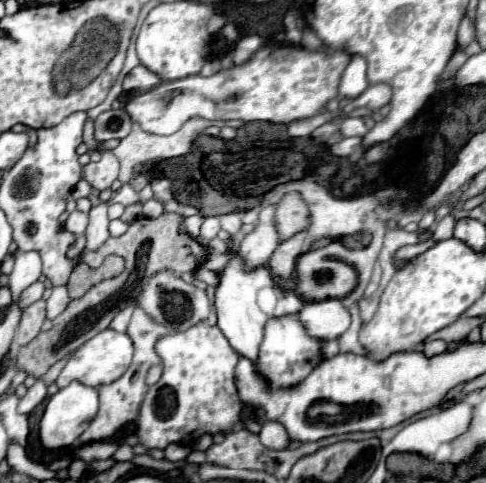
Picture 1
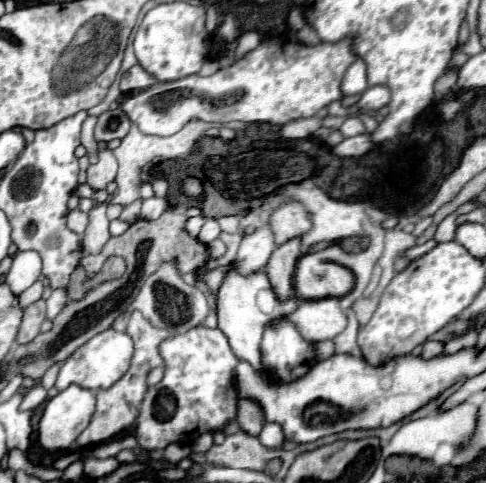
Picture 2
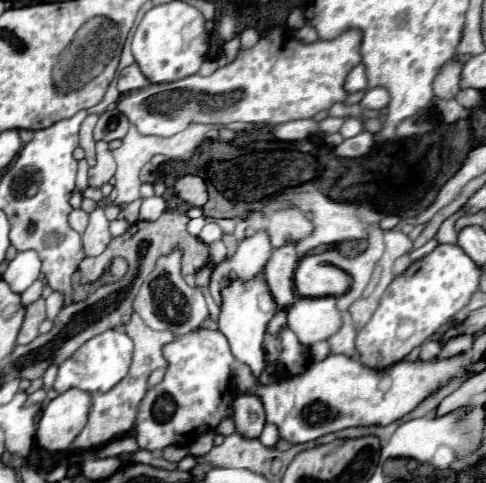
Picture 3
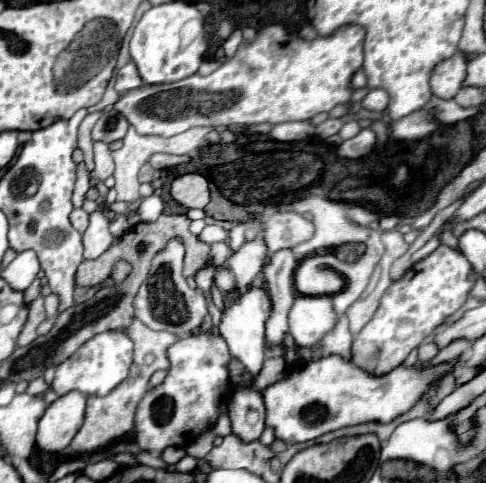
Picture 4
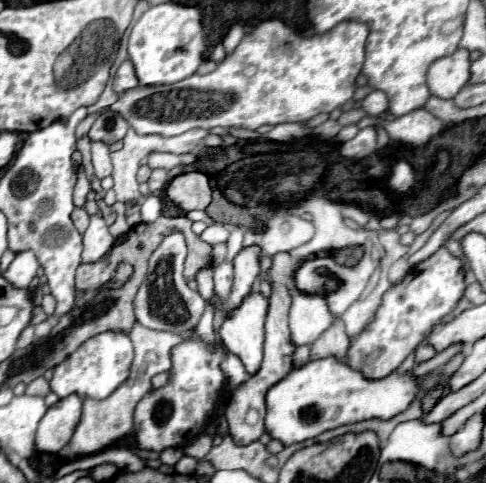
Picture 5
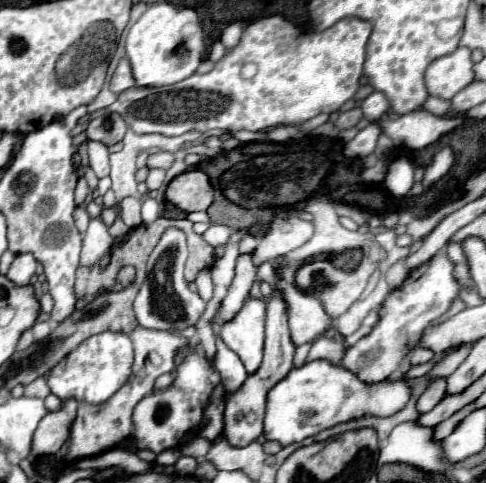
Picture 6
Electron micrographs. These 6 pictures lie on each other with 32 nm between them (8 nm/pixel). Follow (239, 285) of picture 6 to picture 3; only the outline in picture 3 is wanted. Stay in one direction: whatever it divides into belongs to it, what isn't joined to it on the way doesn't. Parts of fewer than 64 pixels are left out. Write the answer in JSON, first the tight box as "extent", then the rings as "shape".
{"extent":[216,232,272,280],"shape":[[[258,232],[250,238],[246,238],[238,246],[236,254],[232,258],[224,260],[222,264],[218,264],[216,268],[230,268],[230,272],[238,280],[252,280],[258,274],[262,274],[262,268],[266,266],[270,254],[272,254],[272,246],[270,246],[266,232]]]}

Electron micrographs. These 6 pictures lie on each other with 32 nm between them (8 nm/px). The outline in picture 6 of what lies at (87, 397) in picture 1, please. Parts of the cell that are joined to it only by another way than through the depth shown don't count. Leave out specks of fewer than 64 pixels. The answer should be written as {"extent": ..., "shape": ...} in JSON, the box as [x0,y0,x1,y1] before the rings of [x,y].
{"extent":[32,400,76,456],"shape":[[[68,400],[64,402],[64,408],[60,412],[48,412],[32,438],[32,456],[50,456],[56,454],[62,446],[62,442],[68,438],[72,420],[76,416],[76,402]]]}

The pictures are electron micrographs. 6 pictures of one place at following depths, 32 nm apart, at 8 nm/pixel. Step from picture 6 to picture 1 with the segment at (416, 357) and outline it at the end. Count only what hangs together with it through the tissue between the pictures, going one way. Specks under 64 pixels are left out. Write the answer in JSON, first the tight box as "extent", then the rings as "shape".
{"extent":[424,340,446,356],"shape":[[[430,340],[424,342],[424,356],[438,356],[442,352],[446,352],[446,342],[444,340]]]}

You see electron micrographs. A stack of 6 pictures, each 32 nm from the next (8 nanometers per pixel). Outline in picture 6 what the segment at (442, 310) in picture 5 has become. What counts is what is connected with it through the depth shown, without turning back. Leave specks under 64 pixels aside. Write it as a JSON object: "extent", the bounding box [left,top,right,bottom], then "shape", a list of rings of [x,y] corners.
{"extent":[340,252,460,384],"shape":[[[438,252],[432,260],[412,270],[404,284],[386,296],[376,328],[368,336],[358,340],[358,344],[348,348],[340,364],[344,364],[344,368],[348,368],[350,372],[356,372],[360,380],[368,380],[368,384],[376,384],[376,380],[386,380],[398,368],[408,350],[420,340],[424,330],[438,316],[442,316],[456,298],[460,284],[452,278],[452,268],[454,266],[448,256],[444,252]]]}

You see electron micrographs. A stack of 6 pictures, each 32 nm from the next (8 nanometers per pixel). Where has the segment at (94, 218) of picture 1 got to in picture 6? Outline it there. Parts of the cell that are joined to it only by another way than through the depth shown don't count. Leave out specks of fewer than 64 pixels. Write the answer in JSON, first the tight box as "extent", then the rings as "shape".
{"extent":[80,220,114,266],"shape":[[[90,220],[88,230],[84,232],[84,246],[80,254],[80,266],[92,266],[102,254],[106,254],[114,244],[114,238],[108,234],[108,228],[102,220]]]}

